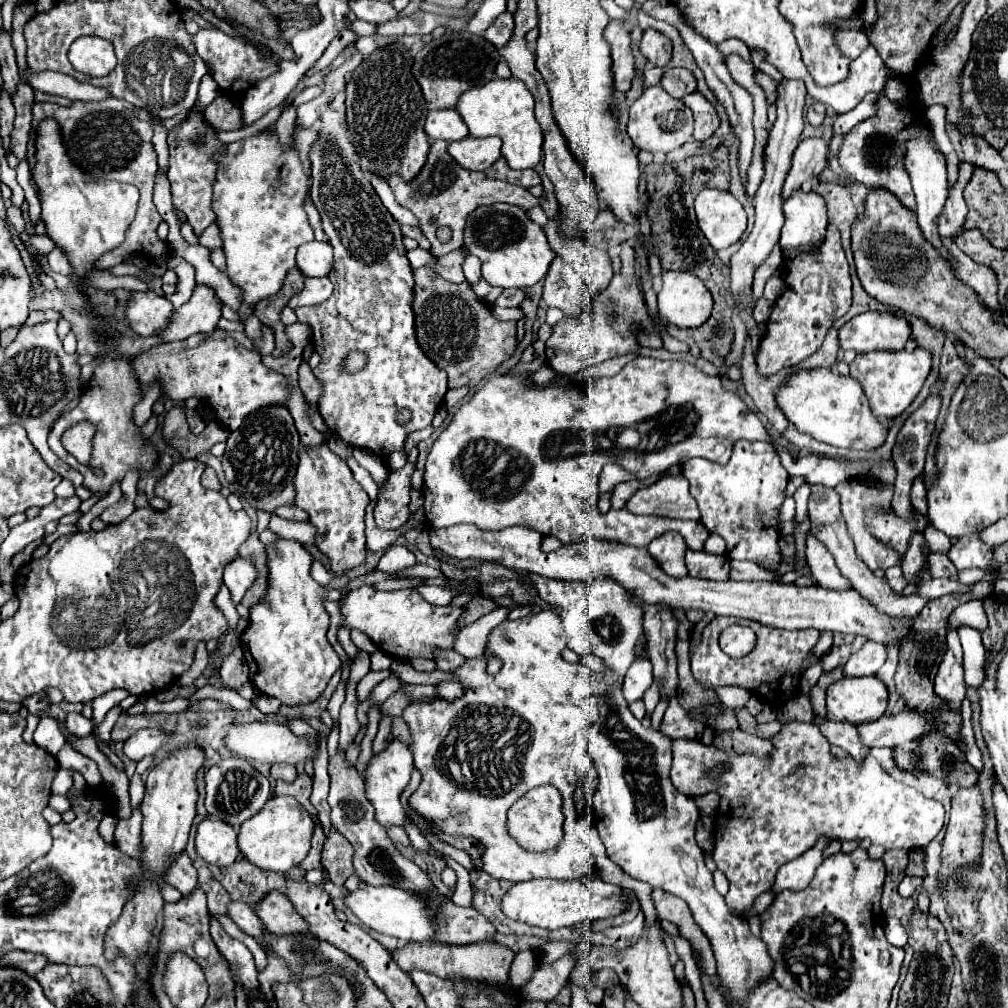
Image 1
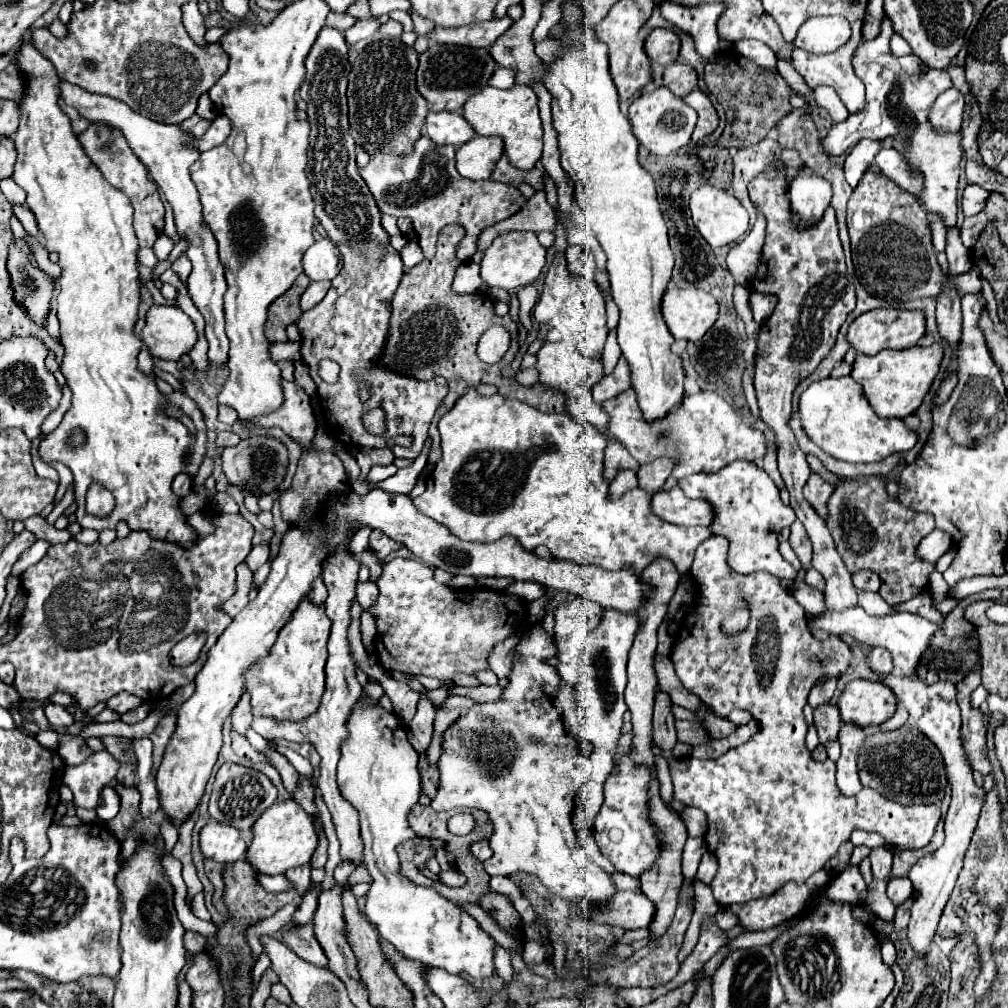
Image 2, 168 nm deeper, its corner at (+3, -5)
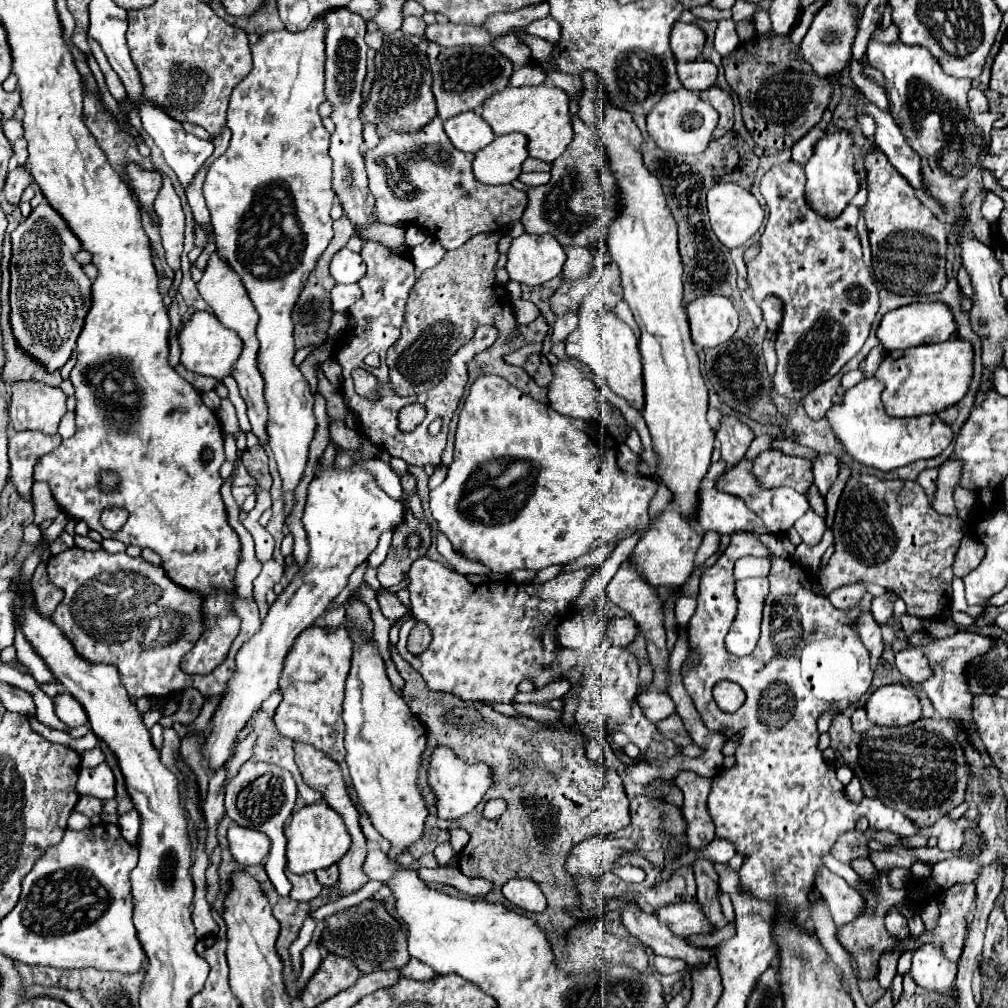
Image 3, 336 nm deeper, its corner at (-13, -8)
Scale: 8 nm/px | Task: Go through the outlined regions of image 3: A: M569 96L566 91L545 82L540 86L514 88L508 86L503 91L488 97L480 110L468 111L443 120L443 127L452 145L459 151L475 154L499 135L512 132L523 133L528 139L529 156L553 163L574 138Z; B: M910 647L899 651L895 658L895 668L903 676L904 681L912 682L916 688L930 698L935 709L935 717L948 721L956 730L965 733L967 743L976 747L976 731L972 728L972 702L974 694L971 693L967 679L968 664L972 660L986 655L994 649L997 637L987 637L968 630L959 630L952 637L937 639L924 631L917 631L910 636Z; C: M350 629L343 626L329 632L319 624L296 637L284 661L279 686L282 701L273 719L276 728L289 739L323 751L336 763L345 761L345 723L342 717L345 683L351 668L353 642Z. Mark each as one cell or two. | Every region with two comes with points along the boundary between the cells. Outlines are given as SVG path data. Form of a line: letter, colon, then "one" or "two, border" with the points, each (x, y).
A: two, border (480, 110), (483, 120), (497, 135)
B: two, border (910, 647), (920, 648), (930, 662), (931, 674), (919, 687)
C: one

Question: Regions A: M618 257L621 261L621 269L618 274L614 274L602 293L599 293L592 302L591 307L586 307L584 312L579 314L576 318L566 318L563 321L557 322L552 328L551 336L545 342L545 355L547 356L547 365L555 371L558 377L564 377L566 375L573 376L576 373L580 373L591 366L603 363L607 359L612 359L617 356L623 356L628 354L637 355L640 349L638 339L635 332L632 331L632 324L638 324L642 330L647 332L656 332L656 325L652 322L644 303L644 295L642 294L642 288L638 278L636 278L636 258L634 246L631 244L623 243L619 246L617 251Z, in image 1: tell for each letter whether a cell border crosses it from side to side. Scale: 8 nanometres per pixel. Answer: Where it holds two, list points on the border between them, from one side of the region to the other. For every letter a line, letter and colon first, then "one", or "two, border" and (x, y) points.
A: one

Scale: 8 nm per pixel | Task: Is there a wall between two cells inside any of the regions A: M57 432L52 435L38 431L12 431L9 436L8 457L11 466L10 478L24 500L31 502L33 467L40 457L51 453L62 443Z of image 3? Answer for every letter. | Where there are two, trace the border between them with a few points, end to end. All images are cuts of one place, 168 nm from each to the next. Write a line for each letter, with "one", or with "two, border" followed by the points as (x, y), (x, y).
A: one

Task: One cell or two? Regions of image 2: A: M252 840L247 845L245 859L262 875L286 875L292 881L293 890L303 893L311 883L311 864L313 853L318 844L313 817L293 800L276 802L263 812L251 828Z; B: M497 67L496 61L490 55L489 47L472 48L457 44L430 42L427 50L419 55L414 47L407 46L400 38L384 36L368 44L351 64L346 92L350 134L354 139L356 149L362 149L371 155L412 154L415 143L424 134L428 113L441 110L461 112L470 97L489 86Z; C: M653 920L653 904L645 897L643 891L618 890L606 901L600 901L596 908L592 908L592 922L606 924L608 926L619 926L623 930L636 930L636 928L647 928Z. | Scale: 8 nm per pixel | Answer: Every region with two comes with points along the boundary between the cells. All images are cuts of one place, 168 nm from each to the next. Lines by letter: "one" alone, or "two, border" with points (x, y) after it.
A: two, border (309, 863), (292, 867), (286, 874)
B: two, border (419, 55), (415, 74), (416, 89), (428, 103), (430, 110)
C: one

